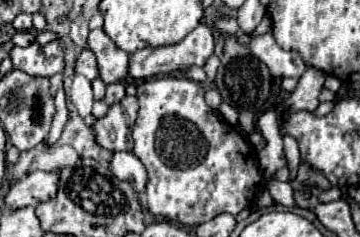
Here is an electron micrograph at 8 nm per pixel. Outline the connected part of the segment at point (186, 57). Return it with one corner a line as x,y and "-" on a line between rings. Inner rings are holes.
208,24
196,26
180,44
144,48
130,58
130,78
148,78
160,72
174,72
188,66
202,66
214,54
214,36

